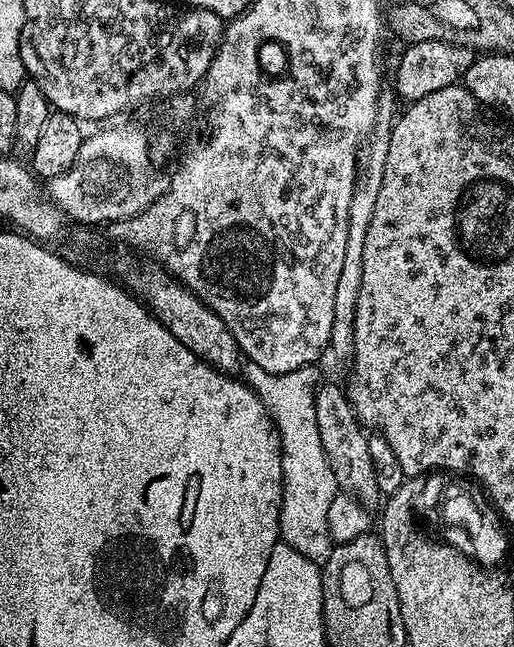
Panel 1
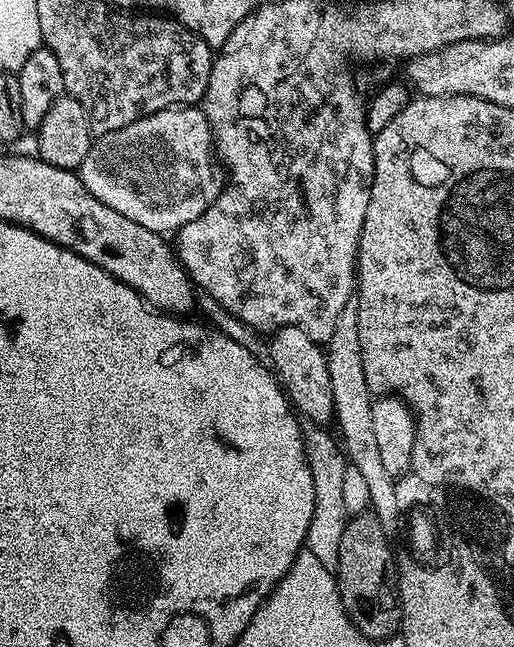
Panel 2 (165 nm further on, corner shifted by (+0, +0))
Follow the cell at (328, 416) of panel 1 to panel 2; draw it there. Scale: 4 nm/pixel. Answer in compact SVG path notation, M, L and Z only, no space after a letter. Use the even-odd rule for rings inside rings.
M282 327L271 336L273 338L269 339L267 345L267 357L289 403L301 417L308 416L313 425L327 425L326 422L333 419L334 406L330 374L323 347L313 340L305 328Z

